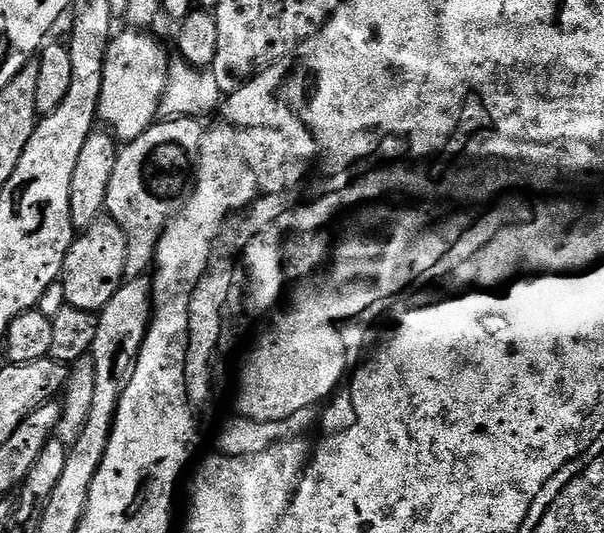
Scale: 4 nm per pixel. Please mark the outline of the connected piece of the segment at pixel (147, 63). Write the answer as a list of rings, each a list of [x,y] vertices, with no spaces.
[[[147,31],[116,32],[103,56],[97,117],[120,142],[126,143],[144,133],[157,117],[157,104],[163,85],[163,49]]]

